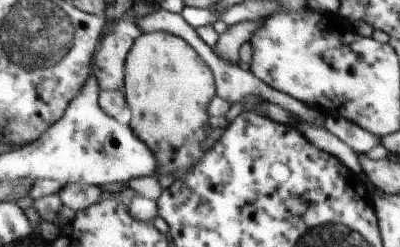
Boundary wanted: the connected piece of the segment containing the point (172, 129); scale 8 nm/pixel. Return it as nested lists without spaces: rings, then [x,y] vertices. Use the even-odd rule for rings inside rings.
[[[167,31],[144,33],[134,43],[126,65],[126,97],[131,110],[130,127],[157,159],[157,176],[175,175],[179,178],[194,164],[201,161],[204,152],[201,143],[210,135],[208,105],[215,95],[214,72],[197,51],[181,37]]]

